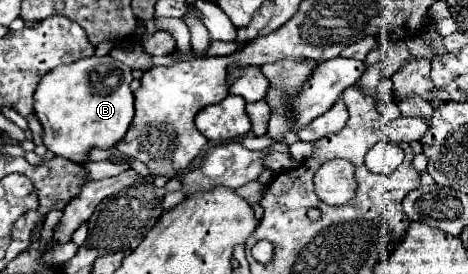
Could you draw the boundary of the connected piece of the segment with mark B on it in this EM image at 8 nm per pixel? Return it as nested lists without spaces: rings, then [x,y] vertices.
[[[92,56],[50,70],[34,94],[34,114],[44,126],[44,144],[56,156],[72,162],[88,162],[90,148],[112,148],[134,118],[134,94],[130,90],[132,68],[118,68],[112,56]]]

